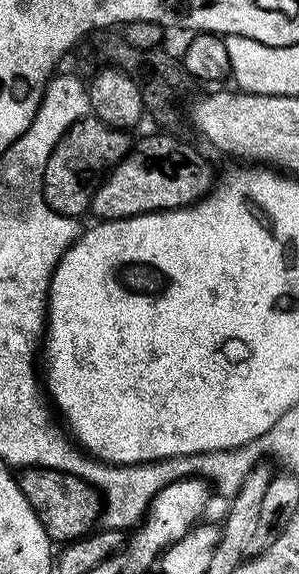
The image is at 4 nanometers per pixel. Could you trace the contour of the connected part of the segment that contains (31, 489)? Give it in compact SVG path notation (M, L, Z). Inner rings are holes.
M28 467L21 473L24 474L19 474L18 480L22 495L26 495L26 503L30 503L30 507L34 511L38 523L42 523L49 541L53 543L77 541L97 528L102 517L102 498L88 482L59 469Z

